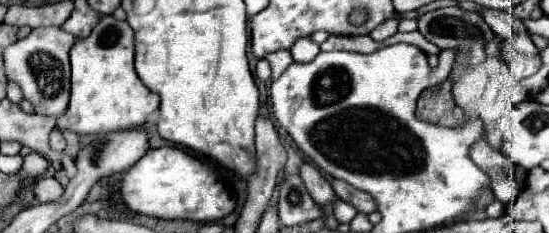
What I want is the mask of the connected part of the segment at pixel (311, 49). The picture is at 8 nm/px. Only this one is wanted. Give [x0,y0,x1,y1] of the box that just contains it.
[291,35,319,63]

